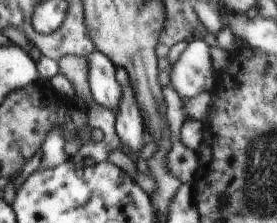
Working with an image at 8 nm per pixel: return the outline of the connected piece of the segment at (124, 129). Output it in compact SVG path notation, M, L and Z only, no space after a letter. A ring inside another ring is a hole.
M116 67L115 76L122 88L122 100L118 106L118 116L115 116L115 130L128 152L136 157L146 146L142 112L134 98L128 72L124 68Z

